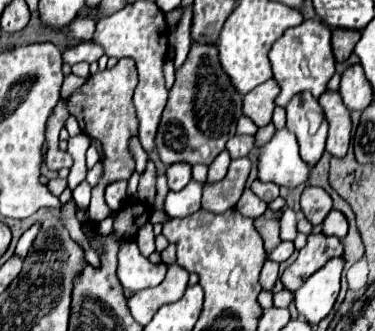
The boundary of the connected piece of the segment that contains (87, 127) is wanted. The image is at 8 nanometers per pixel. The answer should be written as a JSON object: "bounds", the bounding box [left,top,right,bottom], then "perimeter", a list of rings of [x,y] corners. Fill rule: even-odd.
{"bounds":[68,57,138,223],"perimeter":[[[124,57],[116,63],[116,67],[90,75],[86,79],[86,83],[68,99],[70,115],[74,115],[78,119],[80,129],[90,137],[100,139],[104,145],[104,155],[106,155],[106,159],[102,161],[104,179],[92,189],[92,201],[88,207],[88,215],[94,223],[102,221],[110,215],[110,207],[104,201],[104,187],[116,179],[128,179],[130,173],[134,171],[134,159],[128,153],[128,139],[132,135],[136,135],[136,129],[138,129],[136,113],[132,107],[132,93],[134,93],[136,83],[138,83],[136,63],[128,61],[128,57]]]}

